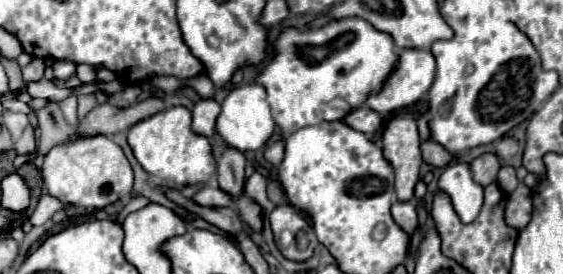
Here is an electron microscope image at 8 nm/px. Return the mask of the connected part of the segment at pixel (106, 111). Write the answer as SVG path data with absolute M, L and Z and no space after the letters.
M148 97L146 101L140 101L128 109L118 109L118 107L112 107L110 103L104 103L104 105L94 107L78 123L78 129L74 135L84 135L84 137L108 135L108 137L114 137L116 133L128 131L138 121L152 117L154 113L162 111L164 107L166 107L164 101L156 99L156 97Z

